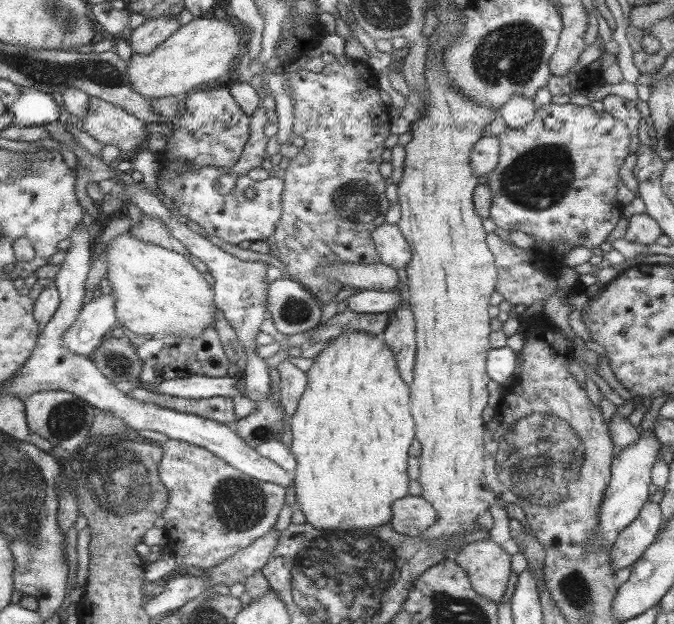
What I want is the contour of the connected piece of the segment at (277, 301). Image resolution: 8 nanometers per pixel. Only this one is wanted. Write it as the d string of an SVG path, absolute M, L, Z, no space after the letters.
M281 276L269 283L266 310L279 334L297 334L319 324L321 308L298 280Z

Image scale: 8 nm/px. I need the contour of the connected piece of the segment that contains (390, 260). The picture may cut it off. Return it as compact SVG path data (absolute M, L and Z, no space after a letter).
M383 223L373 230L375 251L381 256L381 264L405 268L411 261L412 252L397 225Z

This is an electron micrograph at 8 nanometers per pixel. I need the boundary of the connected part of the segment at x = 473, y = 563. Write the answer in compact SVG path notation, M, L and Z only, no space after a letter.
M489 538L463 546L455 563L466 571L474 592L493 603L499 603L509 578L509 554Z

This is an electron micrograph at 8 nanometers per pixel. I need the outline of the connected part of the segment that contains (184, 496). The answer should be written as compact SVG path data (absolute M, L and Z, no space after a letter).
M167 439L159 445L163 450L163 459L158 463L158 476L169 496L159 523L163 526L166 544L177 563L178 574L188 574L185 570L187 566L197 566L203 570L211 568L271 531L279 510L283 508L284 489L281 486L247 477L211 454L211 451L192 446L191 443Z

